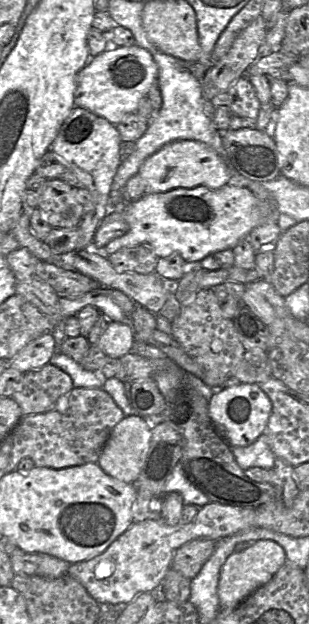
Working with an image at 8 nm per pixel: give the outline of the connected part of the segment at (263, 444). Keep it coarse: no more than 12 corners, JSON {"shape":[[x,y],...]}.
{"shape":[[265,433],[247,447],[230,446],[244,471],[273,469],[276,457]]}

